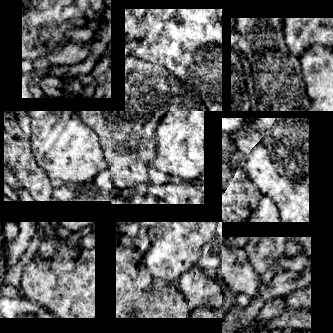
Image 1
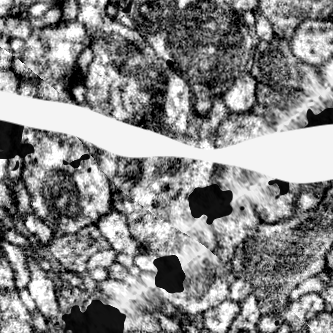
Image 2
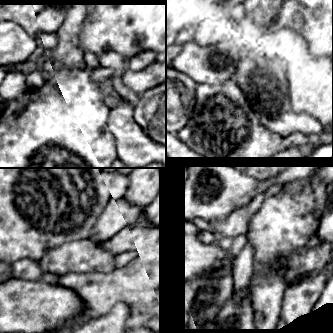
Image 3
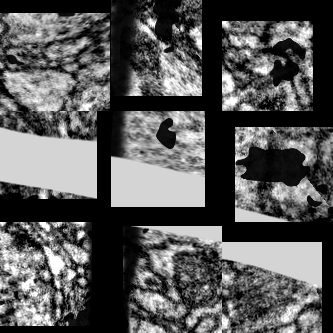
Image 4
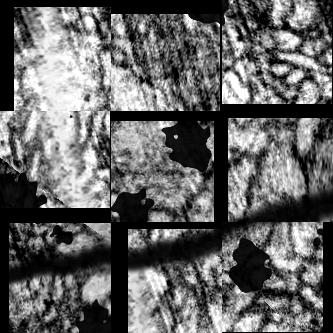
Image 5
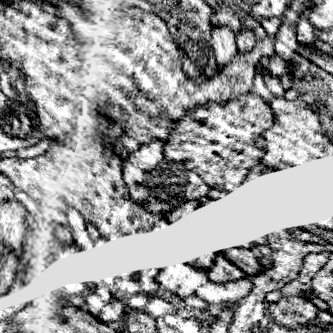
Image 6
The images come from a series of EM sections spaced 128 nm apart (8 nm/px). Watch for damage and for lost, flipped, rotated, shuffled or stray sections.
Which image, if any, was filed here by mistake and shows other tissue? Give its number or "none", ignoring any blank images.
3

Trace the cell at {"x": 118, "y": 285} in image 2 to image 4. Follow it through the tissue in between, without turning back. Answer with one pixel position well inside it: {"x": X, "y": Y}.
{"x": 157, "y": 305}

